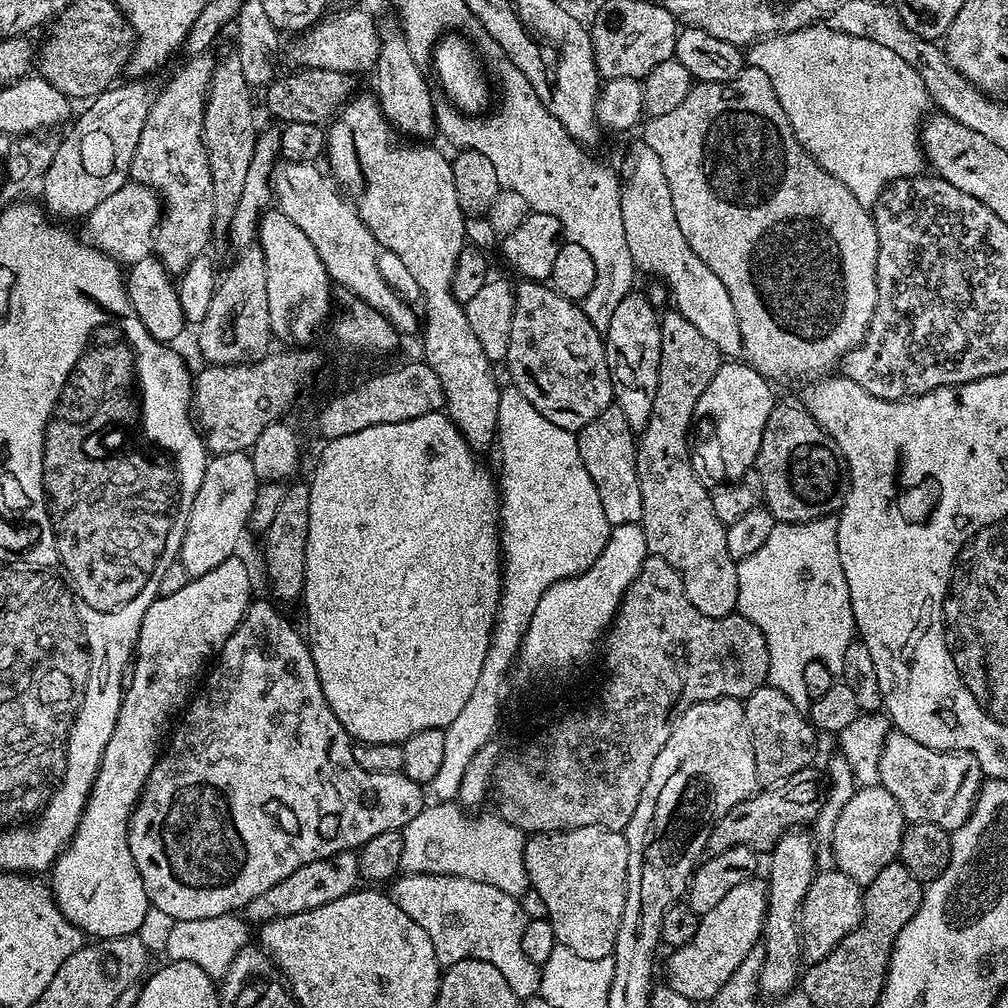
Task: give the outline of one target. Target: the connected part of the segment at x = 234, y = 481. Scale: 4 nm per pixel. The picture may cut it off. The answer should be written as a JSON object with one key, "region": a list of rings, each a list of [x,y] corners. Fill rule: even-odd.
{"region":[[[248,452],[222,454],[209,459],[202,486],[198,486],[198,494],[194,494],[194,506],[190,506],[178,562],[166,569],[162,582],[158,582],[160,596],[175,594],[188,584],[190,577],[206,574],[214,570],[214,566],[226,562],[226,558],[237,555],[236,547],[252,518],[257,483],[254,462]]]}

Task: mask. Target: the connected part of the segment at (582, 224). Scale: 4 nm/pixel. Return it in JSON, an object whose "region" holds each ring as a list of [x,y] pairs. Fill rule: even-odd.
{"region":[[[485,43],[482,56],[494,77],[494,84],[500,87],[500,116],[481,115],[477,118],[472,114],[441,115],[438,128],[448,135],[453,149],[463,150],[473,148],[478,154],[486,154],[494,170],[498,174],[498,182],[503,190],[514,190],[514,194],[522,194],[526,198],[529,209],[542,214],[554,214],[561,223],[562,234],[567,243],[585,247],[594,263],[594,285],[581,301],[581,308],[601,334],[608,331],[610,320],[619,303],[626,294],[633,291],[636,267],[626,243],[626,232],[622,223],[622,198],[620,197],[620,178],[615,167],[607,168],[600,160],[591,160],[585,149],[573,140],[572,135],[542,106],[538,94],[534,94],[534,86],[526,82],[526,74],[510,63],[504,51],[497,44]]]}

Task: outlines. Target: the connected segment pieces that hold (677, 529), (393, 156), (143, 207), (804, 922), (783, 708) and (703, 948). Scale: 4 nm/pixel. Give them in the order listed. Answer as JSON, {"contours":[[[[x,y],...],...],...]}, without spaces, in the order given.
{"contours":[[[[669,310],[660,316],[660,341],[662,358],[658,366],[658,394],[654,394],[650,422],[646,422],[636,441],[638,486],[642,490],[642,518],[639,525],[646,534],[649,553],[658,558],[666,558],[666,562],[670,562],[670,566],[678,570],[682,586],[686,590],[686,598],[690,598],[695,608],[702,610],[702,614],[710,618],[731,616],[737,611],[738,602],[737,561],[732,560],[730,550],[726,550],[727,527],[718,518],[718,514],[714,514],[709,485],[694,470],[690,451],[692,419],[696,413],[698,398],[702,398],[706,386],[710,386],[710,378],[718,374],[722,357],[714,342],[709,342],[691,322],[686,322],[686,318],[682,318],[682,314],[675,310]]],[[[353,95],[348,103],[336,113],[334,117],[335,123],[352,124],[352,144],[347,144],[344,140],[329,139],[326,144],[327,159],[332,159],[332,168],[330,167],[331,175],[334,177],[337,185],[346,193],[347,199],[351,200],[356,205],[356,213],[362,218],[362,222],[370,230],[370,234],[374,234],[374,238],[379,242],[381,249],[393,252],[400,259],[402,267],[408,271],[408,276],[414,283],[420,287],[420,296],[424,299],[424,308],[428,311],[428,325],[424,328],[424,356],[423,363],[430,366],[430,370],[434,370],[434,374],[438,374],[438,382],[442,382],[442,390],[444,391],[444,408],[446,415],[452,424],[462,434],[464,441],[468,443],[477,453],[483,454],[488,447],[493,447],[496,440],[496,427],[498,426],[498,398],[500,397],[501,385],[496,384],[496,376],[492,373],[494,368],[493,361],[486,358],[486,353],[482,350],[481,344],[478,343],[478,338],[474,334],[474,330],[470,330],[470,322],[466,322],[466,314],[464,313],[464,305],[460,304],[454,298],[452,293],[452,283],[454,282],[454,274],[458,266],[458,254],[466,246],[464,239],[464,217],[465,212],[458,202],[458,190],[454,190],[454,170],[452,169],[451,159],[446,155],[443,156],[436,148],[427,148],[427,143],[424,142],[405,142],[394,131],[391,124],[382,114],[380,103],[377,102],[375,95],[368,96]]],[[[123,184],[110,198],[100,202],[86,218],[88,236],[93,248],[99,248],[107,256],[115,258],[121,265],[130,266],[142,258],[153,255],[156,228],[160,225],[162,201],[144,184]]],[[[839,870],[821,871],[812,881],[810,890],[800,907],[800,931],[802,933],[802,956],[808,964],[817,964],[850,930],[858,926],[864,912],[864,893],[861,885]]],[[[765,686],[754,690],[754,694],[743,701],[743,706],[746,710],[746,726],[750,730],[754,746],[756,779],[761,785],[783,784],[803,768],[813,767],[818,733],[813,728],[811,719],[800,713],[785,694]]],[[[753,878],[734,886],[718,906],[706,910],[694,938],[686,946],[671,949],[668,960],[667,987],[678,990],[682,998],[693,1002],[707,1002],[726,986],[730,974],[750,954],[764,935],[764,919],[768,916],[768,886],[763,879]]]]}

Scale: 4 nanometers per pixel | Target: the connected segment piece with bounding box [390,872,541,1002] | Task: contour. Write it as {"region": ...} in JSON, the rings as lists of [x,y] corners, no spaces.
{"region":[[[409,872],[397,875],[391,881],[390,895],[398,906],[402,906],[402,910],[406,910],[406,914],[410,914],[410,918],[414,918],[414,922],[418,922],[418,926],[422,926],[422,930],[426,930],[426,934],[430,934],[430,942],[434,942],[434,954],[440,965],[447,966],[463,960],[490,962],[490,966],[497,968],[502,978],[510,982],[510,990],[514,990],[521,1002],[539,993],[541,965],[530,962],[522,951],[522,930],[526,917],[520,909],[519,899],[511,891],[486,882],[474,882],[470,878]]]}

